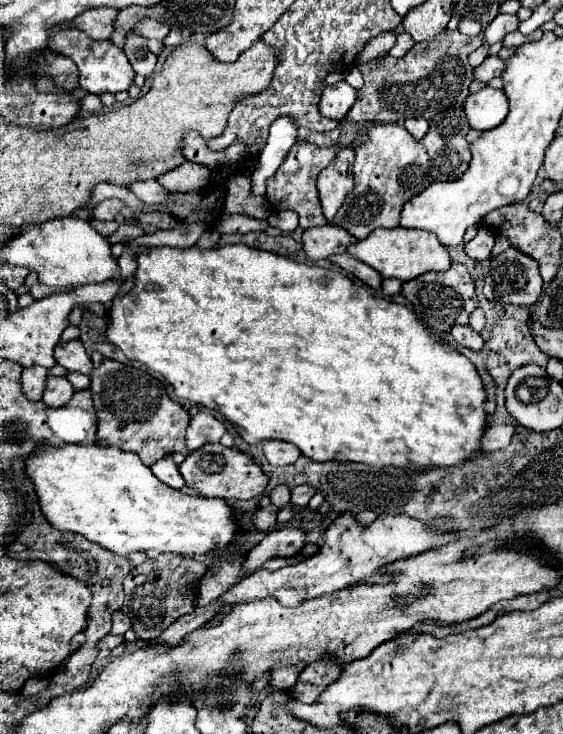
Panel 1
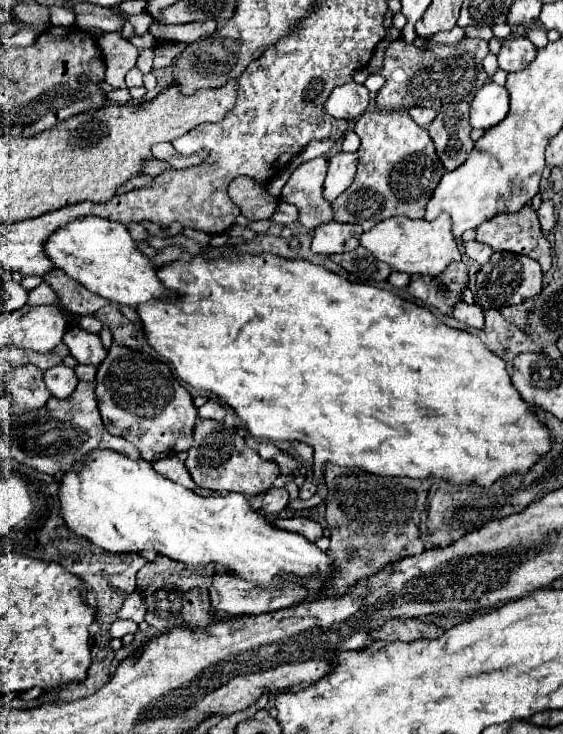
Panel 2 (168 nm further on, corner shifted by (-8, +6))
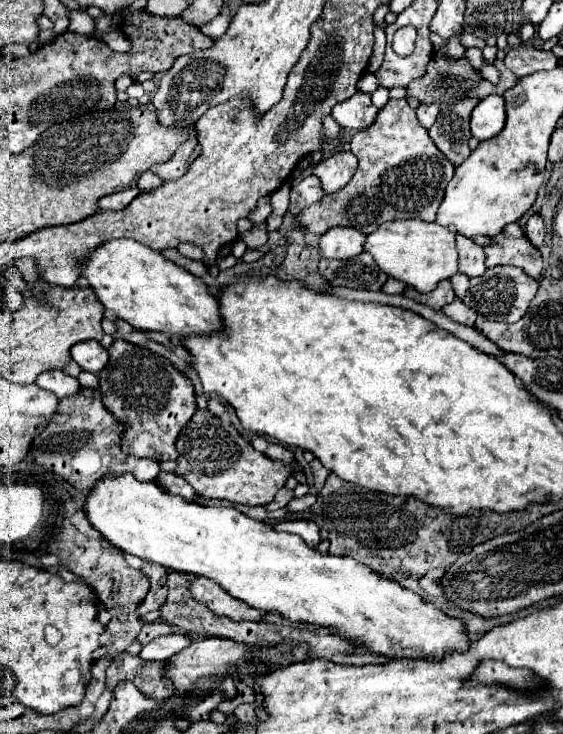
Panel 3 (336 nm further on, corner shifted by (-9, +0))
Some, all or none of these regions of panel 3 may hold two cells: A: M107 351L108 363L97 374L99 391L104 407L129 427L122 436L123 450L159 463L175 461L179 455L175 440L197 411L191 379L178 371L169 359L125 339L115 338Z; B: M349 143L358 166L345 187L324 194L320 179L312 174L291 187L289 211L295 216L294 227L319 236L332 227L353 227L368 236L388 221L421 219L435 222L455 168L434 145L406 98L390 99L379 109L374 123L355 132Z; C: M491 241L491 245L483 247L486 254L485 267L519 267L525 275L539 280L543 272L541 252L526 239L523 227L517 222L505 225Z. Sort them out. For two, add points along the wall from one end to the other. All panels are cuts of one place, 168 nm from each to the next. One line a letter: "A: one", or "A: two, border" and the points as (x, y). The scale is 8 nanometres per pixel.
A: one
B: two, border (325, 194), (317, 201), (303, 208), (295, 216)
C: one

